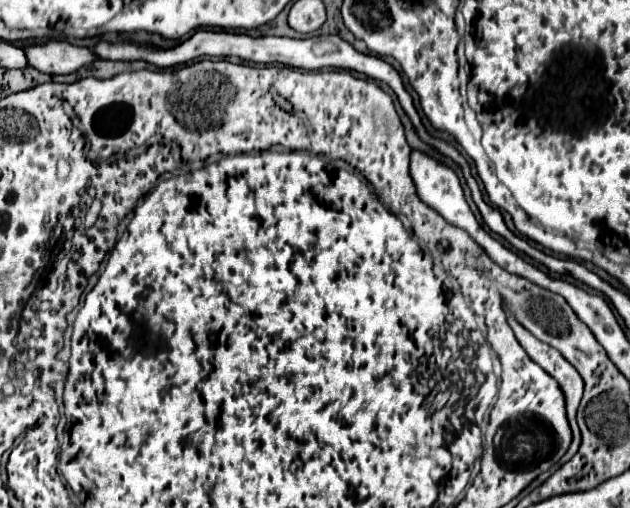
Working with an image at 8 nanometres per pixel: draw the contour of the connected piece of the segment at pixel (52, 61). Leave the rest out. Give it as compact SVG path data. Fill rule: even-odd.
M50 40L44 46L28 46L24 50L30 58L30 66L46 74L72 74L82 66L90 66L98 58L94 50L74 46L66 40Z

